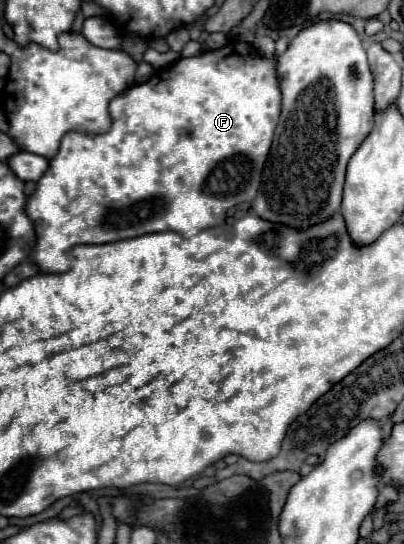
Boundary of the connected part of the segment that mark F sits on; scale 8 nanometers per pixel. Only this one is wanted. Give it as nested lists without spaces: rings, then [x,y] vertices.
[[[231,37],[227,41],[227,45],[223,45],[219,49],[203,51],[201,55],[195,55],[195,57],[181,57],[175,65],[159,71],[156,77],[152,77],[147,83],[129,87],[123,95],[117,95],[109,105],[113,105],[113,127],[101,135],[87,135],[87,133],[69,131],[61,141],[59,153],[51,159],[49,169],[39,179],[35,193],[27,199],[25,211],[31,217],[33,225],[37,227],[37,243],[33,249],[33,261],[45,273],[67,271],[71,267],[71,253],[69,251],[75,245],[113,243],[113,241],[131,239],[131,237],[139,237],[145,233],[157,233],[157,231],[175,231],[181,237],[189,239],[189,237],[193,237],[205,229],[217,227],[217,223],[225,221],[227,211],[233,209],[233,205],[237,207],[239,203],[251,203],[257,195],[259,185],[261,185],[261,171],[265,167],[265,161],[267,161],[267,155],[269,155],[269,149],[273,143],[273,133],[275,133],[279,113],[281,113],[277,59],[275,57],[263,57],[255,51],[253,45]]]

